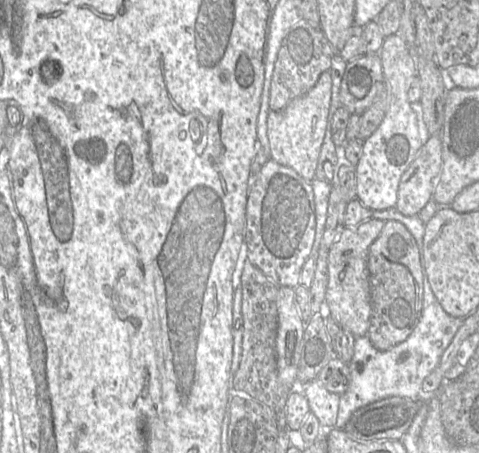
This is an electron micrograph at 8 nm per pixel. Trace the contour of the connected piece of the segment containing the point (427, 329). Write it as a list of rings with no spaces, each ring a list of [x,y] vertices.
[[[419,257],[423,282],[422,310],[410,335],[393,348],[377,350],[368,336],[356,337],[354,355],[348,364],[351,383],[343,395],[329,392],[319,379],[301,384],[310,412],[319,420],[322,429],[343,429],[352,414],[369,404],[390,398],[404,397],[419,400],[423,380],[438,366],[441,355],[447,348],[463,319],[447,314],[436,300],[425,272],[424,257]]]

